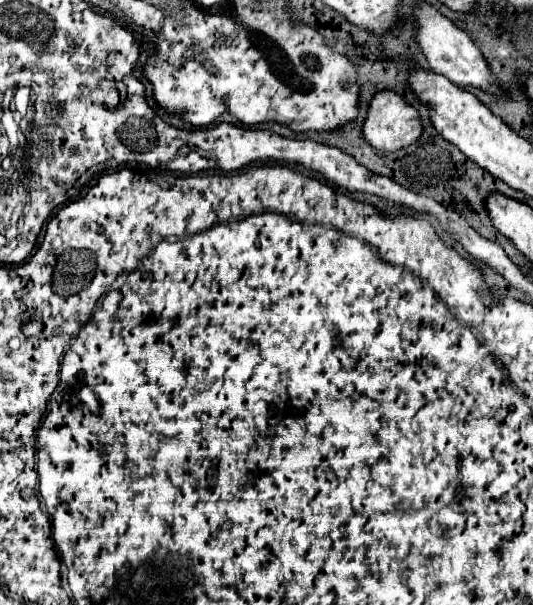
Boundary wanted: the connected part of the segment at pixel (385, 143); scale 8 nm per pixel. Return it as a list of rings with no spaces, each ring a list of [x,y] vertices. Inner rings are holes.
[[[381,90],[381,92],[373,94],[369,108],[367,108],[367,118],[361,128],[361,136],[367,144],[371,144],[375,150],[381,150],[381,152],[395,152],[399,148],[405,148],[411,142],[415,142],[419,138],[419,134],[421,134],[419,112],[413,106],[409,106],[393,90]]]

